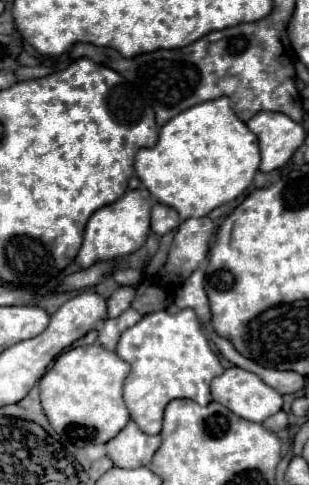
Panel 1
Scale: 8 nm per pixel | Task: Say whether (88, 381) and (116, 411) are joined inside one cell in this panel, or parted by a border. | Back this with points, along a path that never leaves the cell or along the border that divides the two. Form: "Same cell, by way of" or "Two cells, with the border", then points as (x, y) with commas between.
Same cell, by way of (104, 395)

